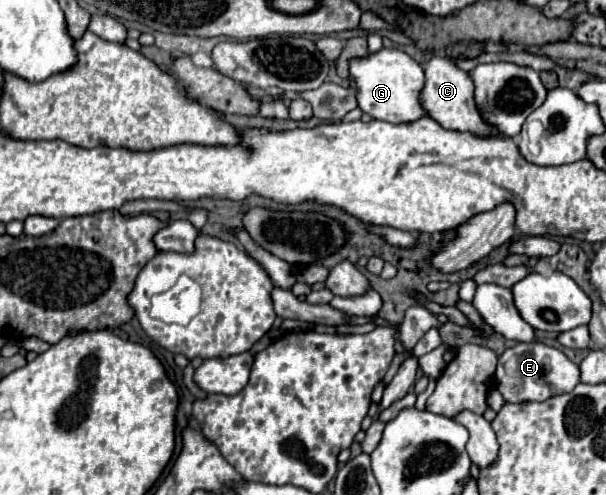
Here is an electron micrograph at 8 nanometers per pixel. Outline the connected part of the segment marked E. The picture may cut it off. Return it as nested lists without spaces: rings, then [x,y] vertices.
[[[517,343],[505,349],[499,355],[495,387],[505,401],[523,403],[523,401],[545,401],[559,393],[569,393],[579,383],[579,367],[559,349],[545,343]]]

